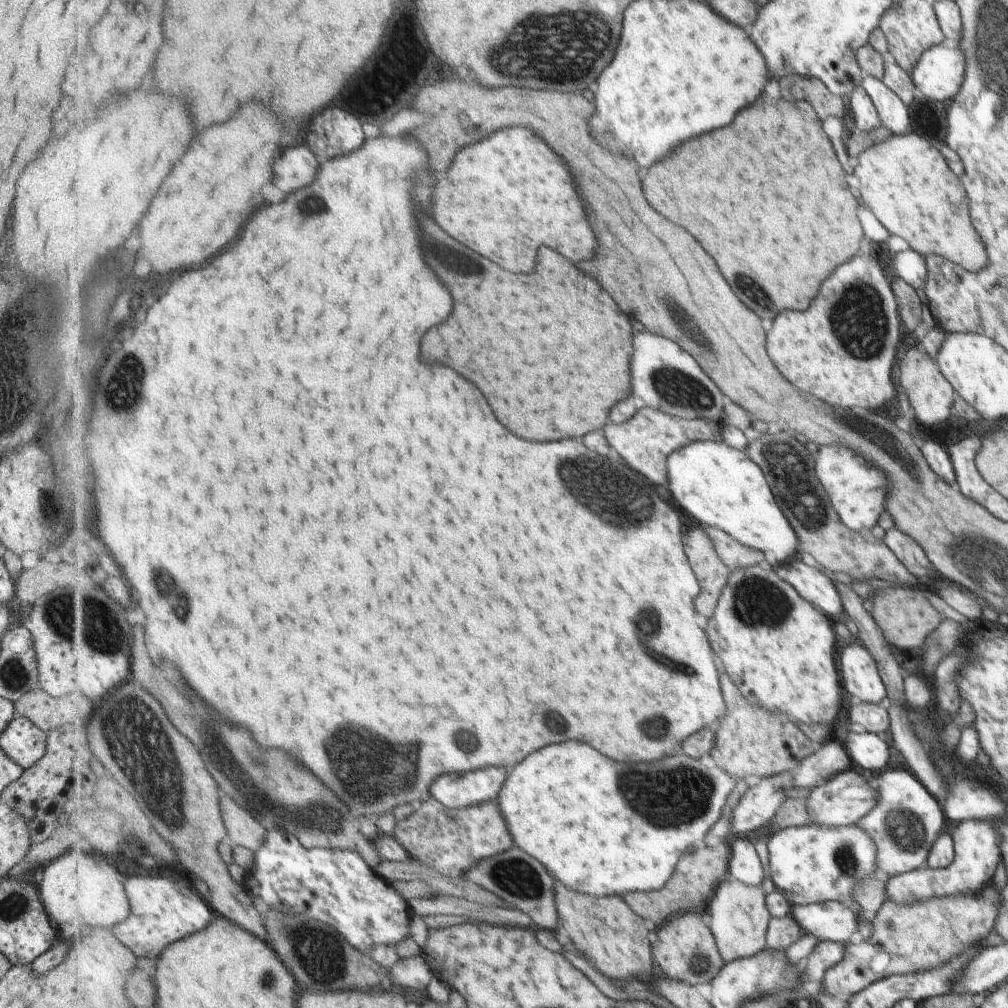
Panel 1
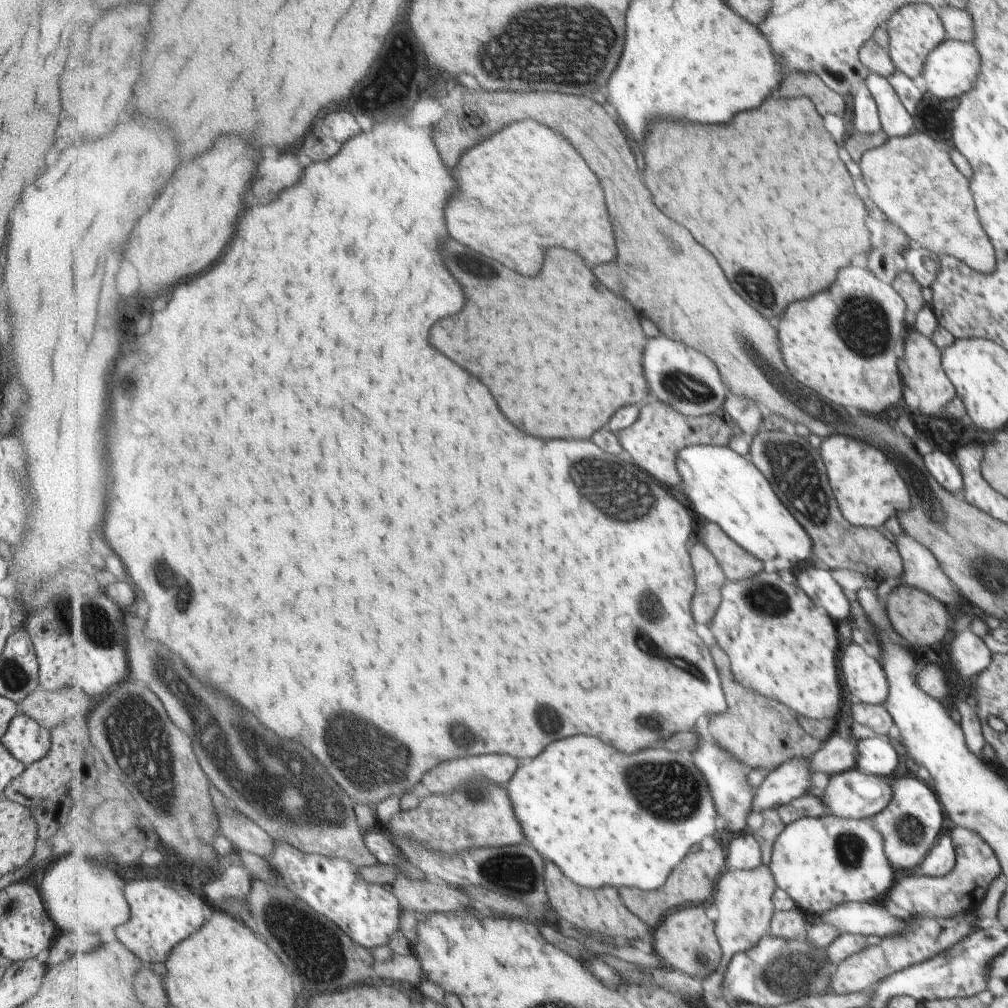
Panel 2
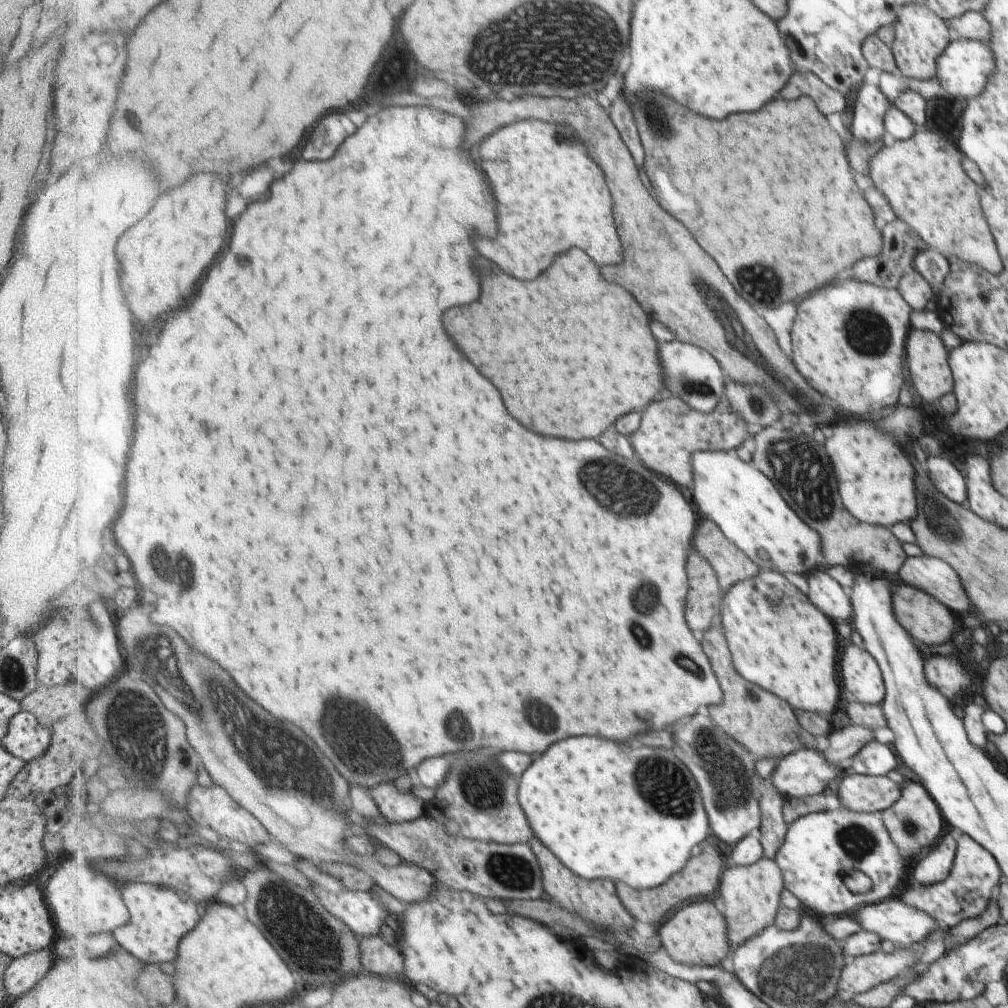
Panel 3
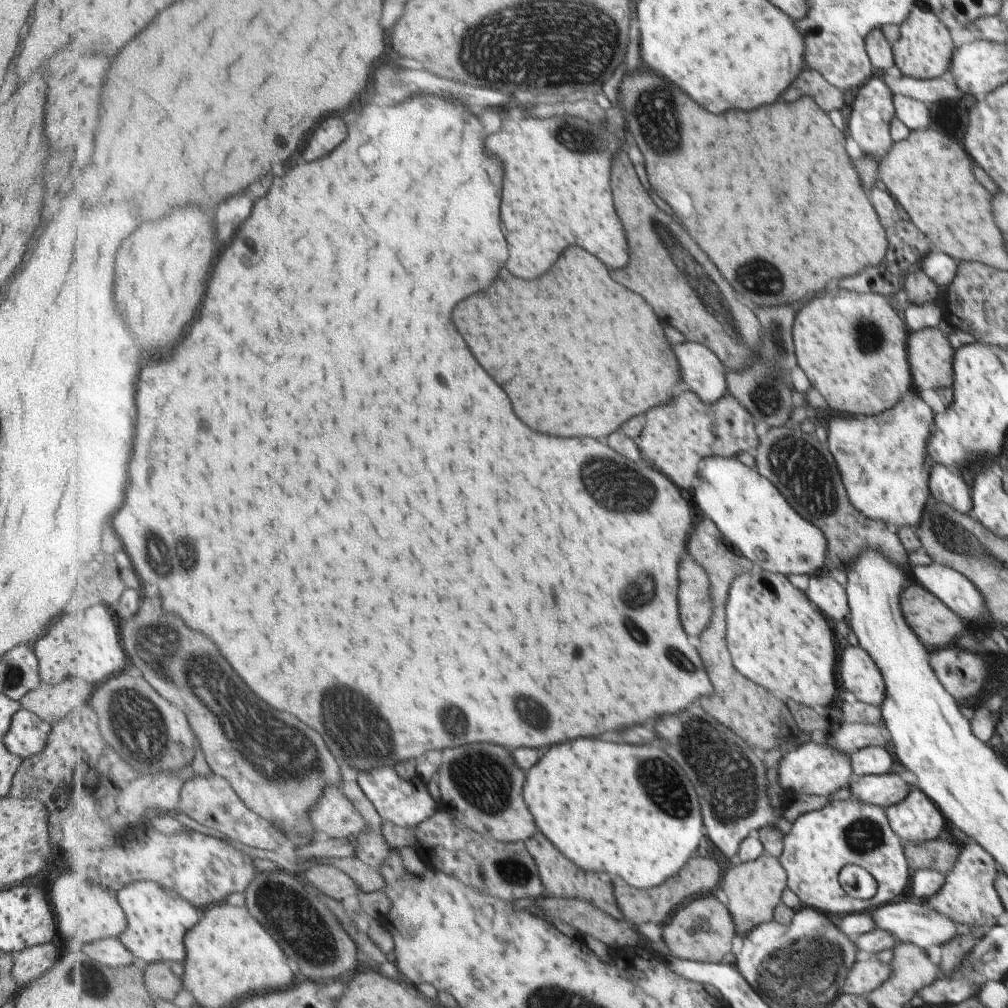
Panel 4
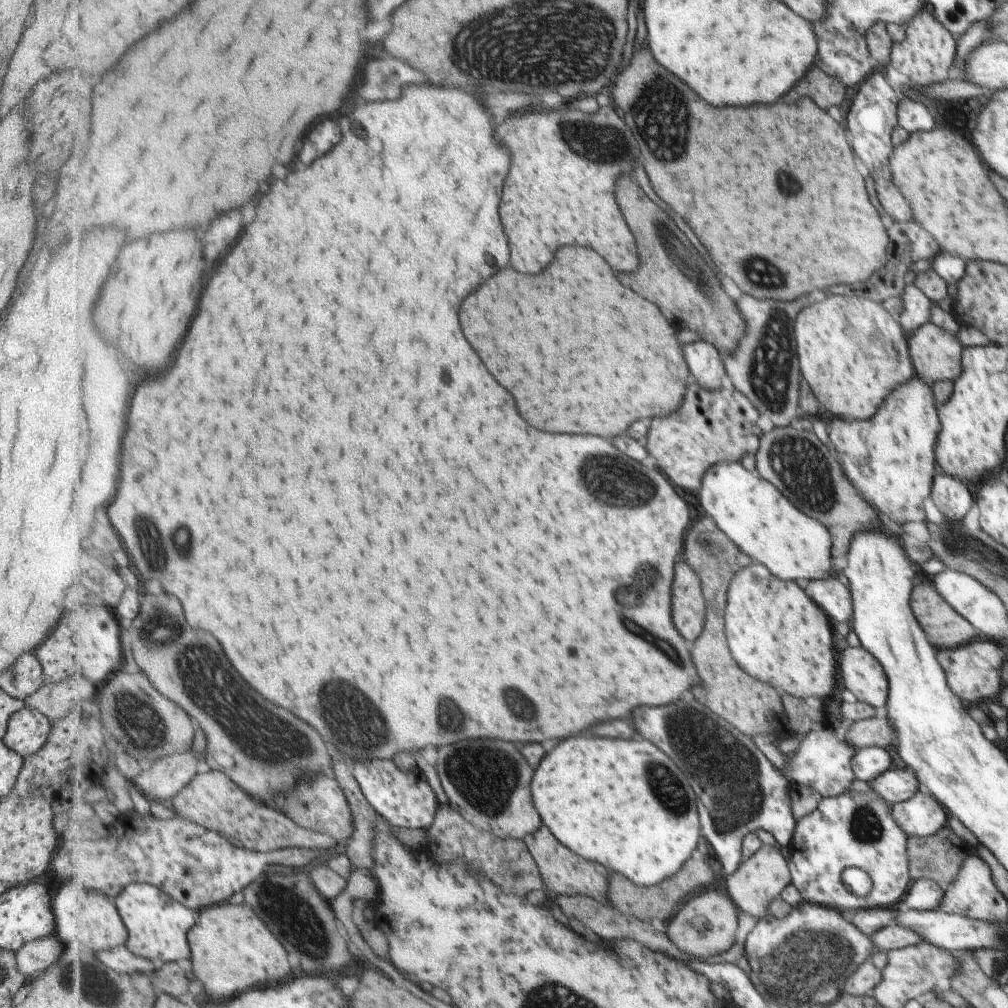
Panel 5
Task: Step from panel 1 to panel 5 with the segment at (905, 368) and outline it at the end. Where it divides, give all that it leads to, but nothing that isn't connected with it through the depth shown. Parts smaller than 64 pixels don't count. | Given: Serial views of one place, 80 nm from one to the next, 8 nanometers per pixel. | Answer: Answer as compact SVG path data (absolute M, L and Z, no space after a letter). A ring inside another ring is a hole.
M923 323L908 340L909 354L917 376L931 384L933 381L954 381L960 376L960 354L963 346L955 335L935 324Z

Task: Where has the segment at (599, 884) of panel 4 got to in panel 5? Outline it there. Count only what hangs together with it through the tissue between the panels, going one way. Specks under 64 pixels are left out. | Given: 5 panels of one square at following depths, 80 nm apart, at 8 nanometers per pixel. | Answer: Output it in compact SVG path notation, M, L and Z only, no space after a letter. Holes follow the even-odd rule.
M545 824L536 833L528 834L523 839L540 866L545 890L548 895L564 894L571 896L582 894L601 899L601 902L605 901L606 904L609 904L608 880L611 872L601 863L587 860L576 852L573 852Z

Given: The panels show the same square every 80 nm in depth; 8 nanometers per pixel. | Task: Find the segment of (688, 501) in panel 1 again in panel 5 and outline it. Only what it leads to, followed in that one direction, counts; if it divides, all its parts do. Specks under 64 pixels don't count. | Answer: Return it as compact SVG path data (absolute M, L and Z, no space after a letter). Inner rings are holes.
M740 462L712 466L704 478L701 504L705 514L715 519L751 562L768 567L782 581L797 578L816 581L833 576L829 558L832 541L827 527L791 506L787 498L756 470L746 470Z

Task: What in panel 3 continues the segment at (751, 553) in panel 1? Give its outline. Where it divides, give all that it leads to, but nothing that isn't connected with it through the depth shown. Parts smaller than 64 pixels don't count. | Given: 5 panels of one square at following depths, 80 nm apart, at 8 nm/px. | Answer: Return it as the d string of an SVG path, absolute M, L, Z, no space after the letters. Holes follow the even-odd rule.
M703 520L693 543L699 554L703 554L717 570L724 596L737 582L760 571L713 520Z

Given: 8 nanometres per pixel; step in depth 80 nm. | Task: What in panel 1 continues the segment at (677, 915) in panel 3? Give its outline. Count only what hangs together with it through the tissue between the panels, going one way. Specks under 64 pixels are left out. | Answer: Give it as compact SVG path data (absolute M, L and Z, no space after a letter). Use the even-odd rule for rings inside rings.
M702 911L680 914L673 922L657 928L653 935L652 950L656 965L669 978L689 982L689 984L712 983L726 966L713 932L701 918Z

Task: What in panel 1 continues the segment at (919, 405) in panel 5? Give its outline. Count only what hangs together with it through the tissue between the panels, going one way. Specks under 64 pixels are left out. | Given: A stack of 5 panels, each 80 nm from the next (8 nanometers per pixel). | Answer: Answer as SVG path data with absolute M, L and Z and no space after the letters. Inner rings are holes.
M841 444L821 446L817 452L819 456L815 460L813 474L819 486L825 490L833 512L849 530L857 533L869 531L876 525L879 514L884 510L884 474L881 474L881 470L877 470L876 467L869 466L869 463L855 451Z

